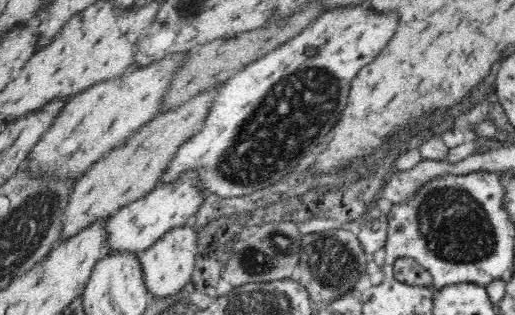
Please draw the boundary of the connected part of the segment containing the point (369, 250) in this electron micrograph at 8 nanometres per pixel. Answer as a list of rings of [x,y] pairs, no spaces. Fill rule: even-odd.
[[[368,209],[361,221],[361,231],[358,235],[358,241],[362,245],[362,249],[366,251],[366,255],[372,255],[378,250],[385,248],[387,242],[388,221],[380,209]]]

